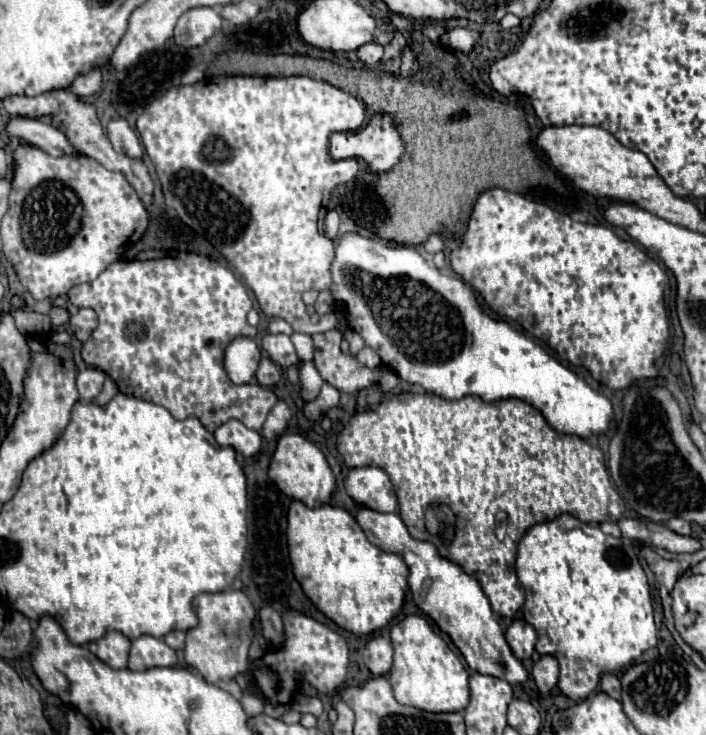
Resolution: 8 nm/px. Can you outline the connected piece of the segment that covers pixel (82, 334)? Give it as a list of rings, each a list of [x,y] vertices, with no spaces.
[[[79,308],[79,312],[71,316],[69,326],[81,342],[87,342],[91,338],[91,332],[97,328],[97,316],[91,308]]]

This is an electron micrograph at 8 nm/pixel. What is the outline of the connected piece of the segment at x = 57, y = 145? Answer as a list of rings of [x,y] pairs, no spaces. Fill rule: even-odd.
[[[13,118],[7,124],[7,132],[9,132],[9,136],[23,138],[25,142],[41,148],[43,152],[47,152],[51,156],[73,156],[73,154],[77,154],[77,150],[71,146],[67,136],[59,128],[47,124],[45,120]]]

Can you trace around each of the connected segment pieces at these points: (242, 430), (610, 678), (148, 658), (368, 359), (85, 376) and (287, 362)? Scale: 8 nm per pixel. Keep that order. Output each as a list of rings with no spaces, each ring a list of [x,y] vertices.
[[[229,420],[215,430],[215,440],[221,446],[231,446],[243,456],[255,456],[261,448],[261,434],[247,428],[239,420]]]
[[[607,674],[607,676],[603,676],[603,680],[601,680],[601,688],[603,688],[603,692],[609,694],[611,698],[615,698],[615,700],[621,698],[621,682],[619,682],[619,678],[617,678],[615,674]]]
[[[141,636],[131,642],[129,668],[131,670],[149,670],[155,666],[175,666],[177,654],[169,648],[163,638]]]
[[[367,346],[359,352],[357,360],[359,360],[359,364],[363,364],[363,366],[367,366],[367,368],[377,368],[377,366],[381,364],[379,354],[377,354],[373,348],[367,348]]]
[[[87,368],[83,372],[77,374],[77,390],[79,390],[79,396],[81,400],[95,400],[103,388],[103,372],[97,370],[97,368]]]
[[[267,334],[267,336],[263,338],[263,348],[267,350],[269,358],[271,358],[275,364],[283,366],[283,368],[299,362],[291,338],[285,336],[285,334],[277,334],[277,336]]]

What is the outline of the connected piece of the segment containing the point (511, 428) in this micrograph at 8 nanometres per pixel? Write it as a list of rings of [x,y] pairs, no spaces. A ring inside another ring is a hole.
[[[403,392],[383,400],[377,410],[351,416],[337,438],[337,450],[347,468],[379,466],[389,474],[399,502],[399,516],[411,536],[433,542],[439,556],[475,576],[493,612],[505,620],[513,618],[525,600],[515,576],[517,542],[525,530],[539,522],[555,520],[561,514],[571,514],[587,524],[601,524],[617,522],[625,512],[625,502],[611,484],[601,448],[579,436],[555,432],[539,410],[517,398],[483,402],[479,396],[445,400],[435,394]],[[427,516],[433,516],[433,520],[429,518],[429,522],[435,522],[433,532],[427,528]]]

